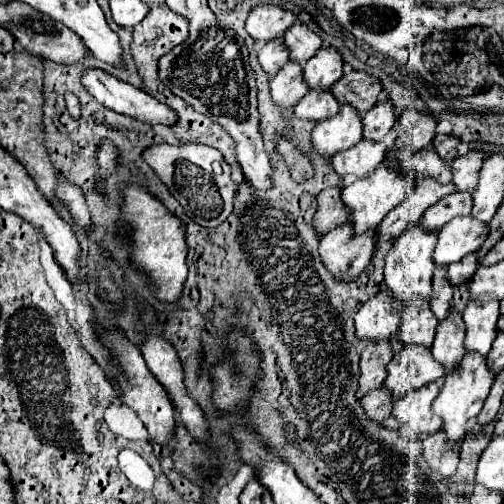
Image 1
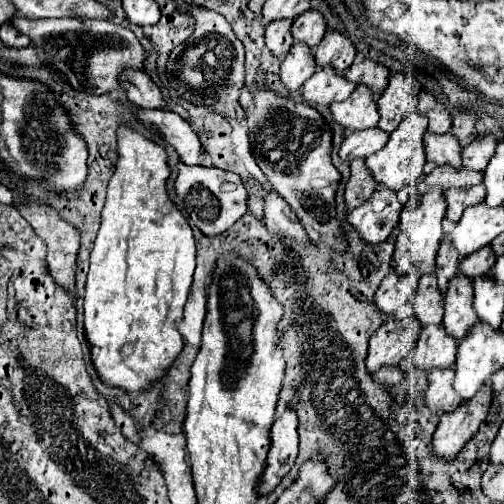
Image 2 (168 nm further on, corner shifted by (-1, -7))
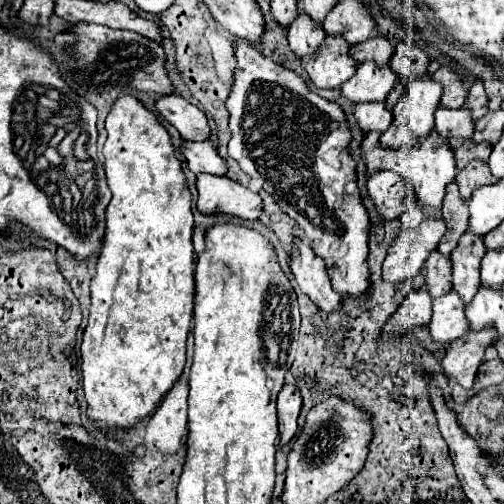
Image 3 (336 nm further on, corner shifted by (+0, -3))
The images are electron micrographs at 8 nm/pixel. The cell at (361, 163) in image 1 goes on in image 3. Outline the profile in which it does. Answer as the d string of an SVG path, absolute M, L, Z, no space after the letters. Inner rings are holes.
M384 102L376 104L356 104L354 116L364 134L368 132L384 132L392 124L392 114L386 110Z

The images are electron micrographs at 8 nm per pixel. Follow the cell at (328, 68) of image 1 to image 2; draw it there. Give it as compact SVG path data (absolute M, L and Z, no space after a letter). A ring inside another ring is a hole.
M327 30L323 40L315 48L317 66L333 64L333 68L337 72L347 70L353 64L355 54L357 54L355 44L347 36L343 36L341 32L337 32L337 30Z

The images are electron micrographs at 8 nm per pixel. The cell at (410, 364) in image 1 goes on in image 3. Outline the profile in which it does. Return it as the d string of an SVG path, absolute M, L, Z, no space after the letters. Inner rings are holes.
M456 292L432 302L432 320L428 324L430 336L436 344L446 346L468 332L468 320L464 316L464 304Z

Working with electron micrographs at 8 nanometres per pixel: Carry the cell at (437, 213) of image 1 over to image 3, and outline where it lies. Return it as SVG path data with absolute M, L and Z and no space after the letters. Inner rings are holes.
M474 160L472 164L468 164L468 168L456 174L456 184L458 184L462 200L468 200L476 188L484 184L492 184L492 182L496 182L496 178L490 174L488 164L478 160Z

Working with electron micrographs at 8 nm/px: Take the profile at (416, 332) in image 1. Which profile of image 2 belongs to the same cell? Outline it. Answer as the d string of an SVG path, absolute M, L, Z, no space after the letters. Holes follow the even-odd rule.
M435 272L423 274L419 288L413 298L413 308L417 312L417 318L421 324L437 324L443 320L443 294L437 288L437 276Z

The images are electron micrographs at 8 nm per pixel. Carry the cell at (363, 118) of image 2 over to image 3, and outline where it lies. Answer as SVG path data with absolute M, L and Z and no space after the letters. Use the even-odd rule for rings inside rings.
M364 62L358 66L356 74L342 84L342 96L352 104L362 102L384 102L390 90L394 88L396 76L386 68L378 68L374 62Z

